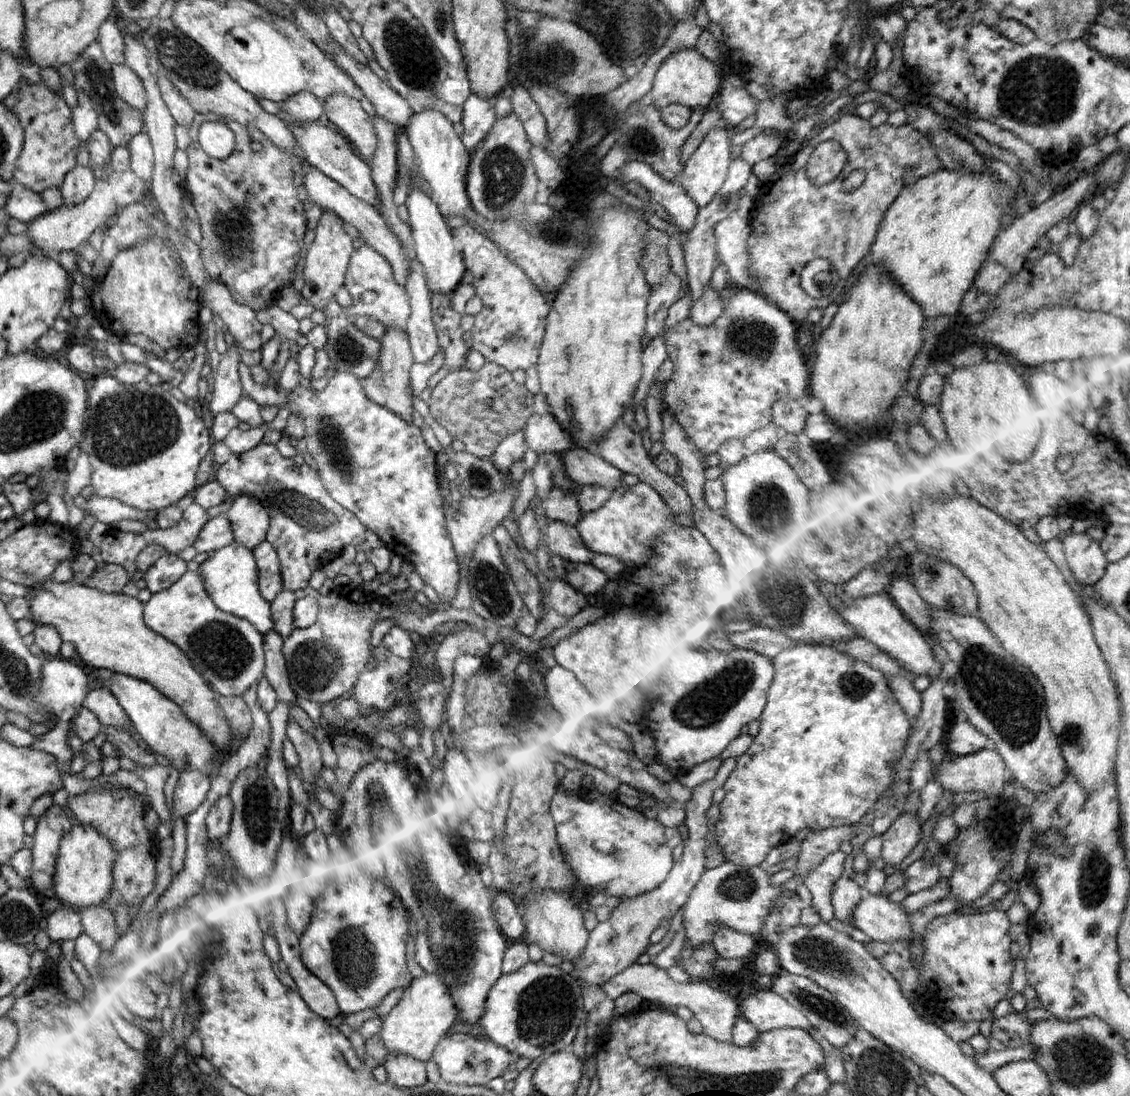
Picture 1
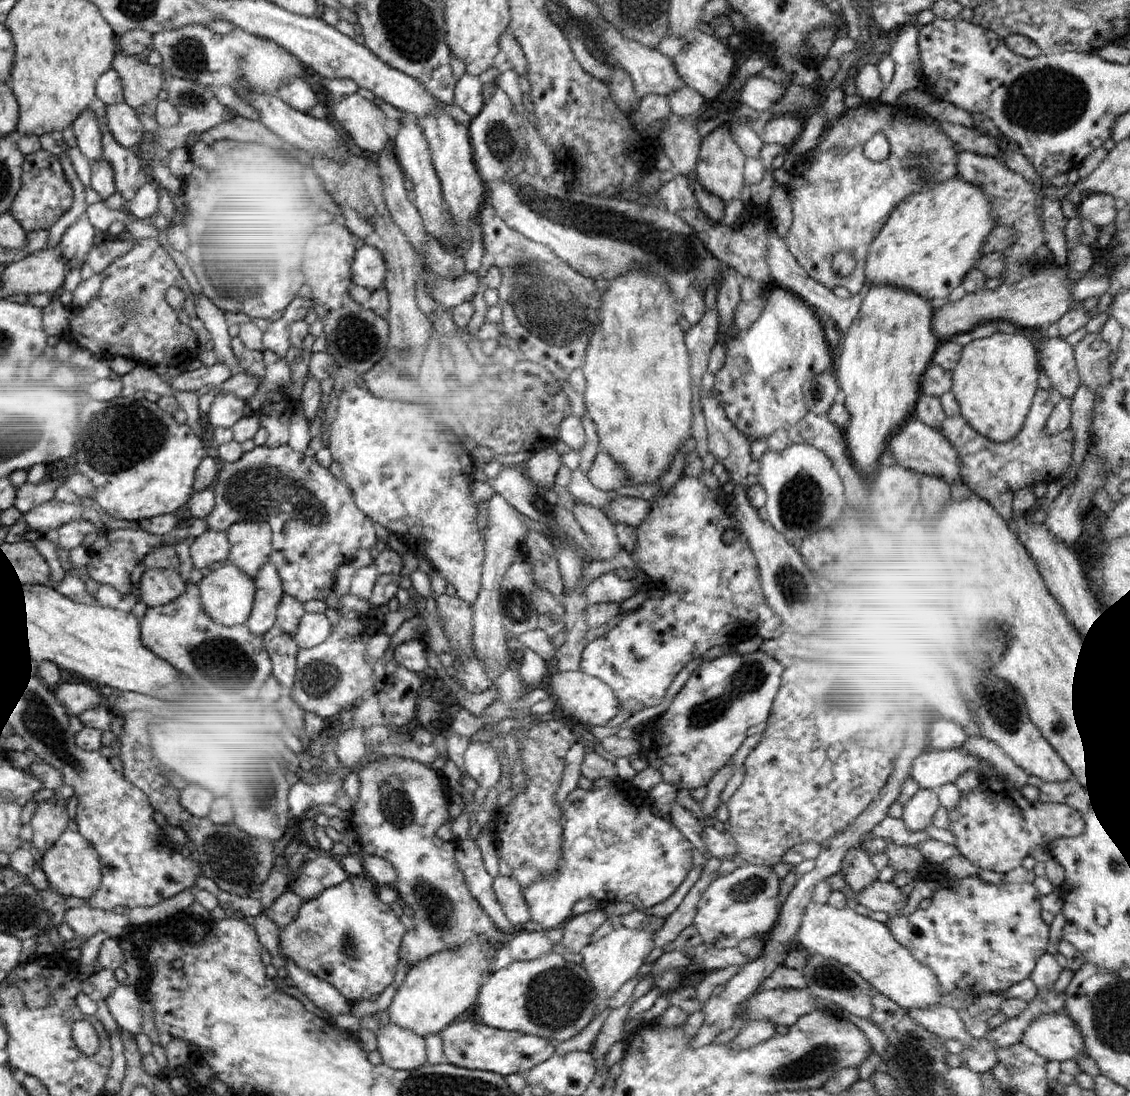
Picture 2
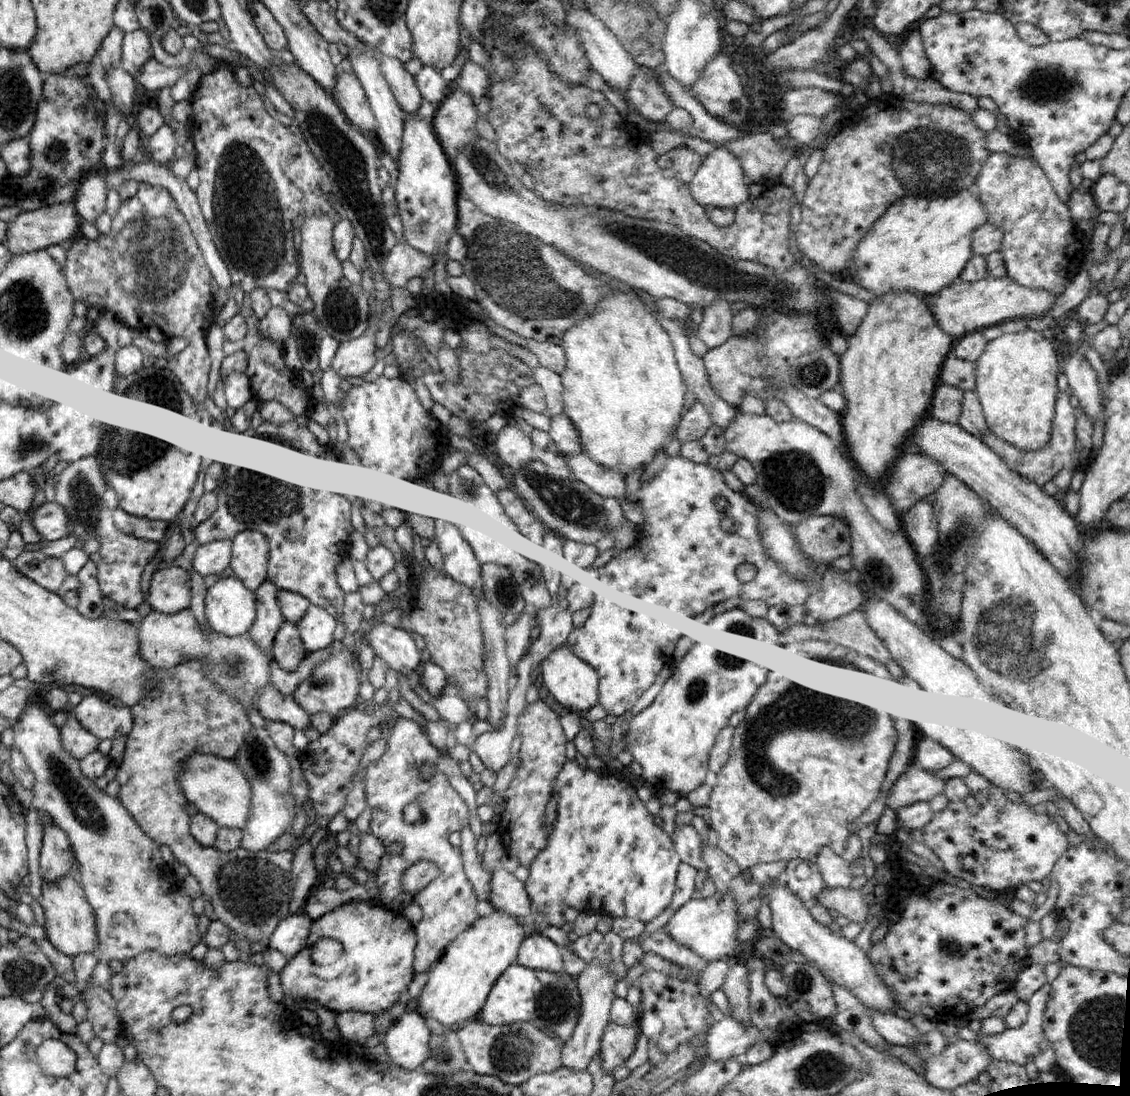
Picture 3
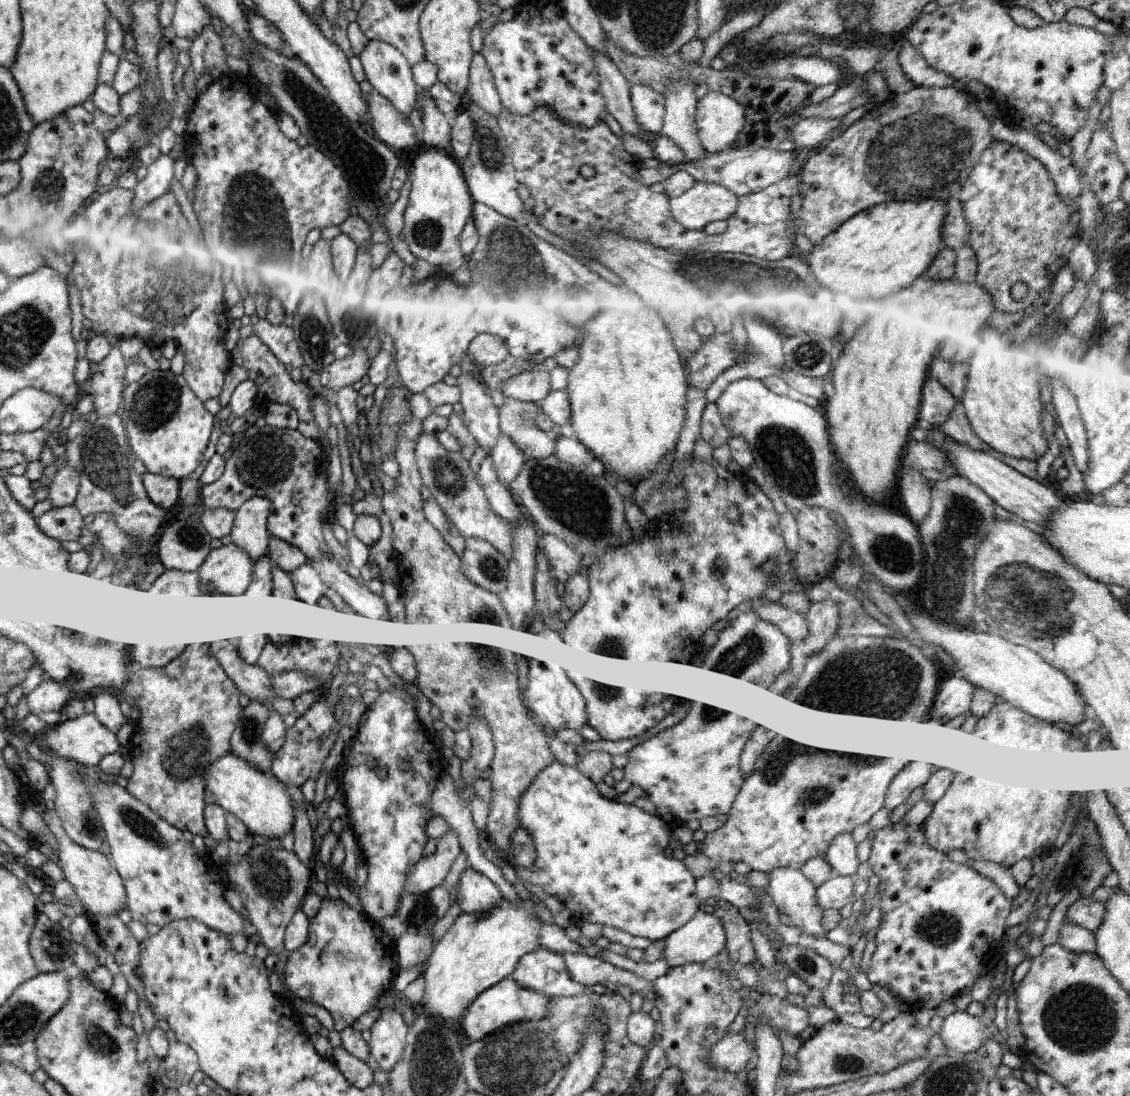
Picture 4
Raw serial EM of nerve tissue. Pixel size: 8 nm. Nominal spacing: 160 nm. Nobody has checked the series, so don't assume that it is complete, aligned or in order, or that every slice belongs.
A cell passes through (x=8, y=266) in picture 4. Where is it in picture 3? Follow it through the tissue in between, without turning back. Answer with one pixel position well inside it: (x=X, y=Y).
(x=49, y=224)

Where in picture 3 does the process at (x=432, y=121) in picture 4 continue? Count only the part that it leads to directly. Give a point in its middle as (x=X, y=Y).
(x=404, y=86)

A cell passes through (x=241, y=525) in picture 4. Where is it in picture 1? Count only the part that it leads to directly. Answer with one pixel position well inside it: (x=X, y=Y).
(x=250, y=519)

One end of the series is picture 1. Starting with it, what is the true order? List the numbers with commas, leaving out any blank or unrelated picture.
1, 2, 3, 4

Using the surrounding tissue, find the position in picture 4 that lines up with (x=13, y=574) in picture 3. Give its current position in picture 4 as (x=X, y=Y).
(x=32, y=531)

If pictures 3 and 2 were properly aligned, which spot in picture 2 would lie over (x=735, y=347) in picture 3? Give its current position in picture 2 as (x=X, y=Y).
(x=745, y=362)

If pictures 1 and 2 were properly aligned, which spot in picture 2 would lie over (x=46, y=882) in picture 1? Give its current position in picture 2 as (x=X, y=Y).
(x=46, y=880)

